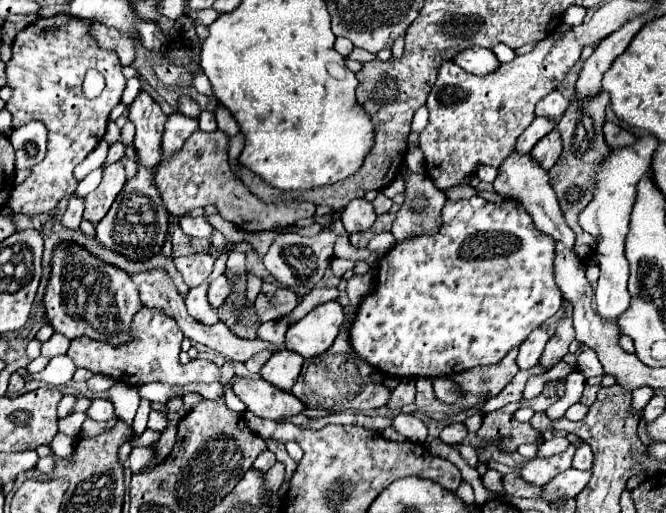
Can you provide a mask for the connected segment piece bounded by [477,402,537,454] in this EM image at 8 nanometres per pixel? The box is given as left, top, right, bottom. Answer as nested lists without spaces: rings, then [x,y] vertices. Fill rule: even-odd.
[[[511,402],[501,410],[485,414],[483,424],[477,430],[477,436],[495,442],[501,448],[501,452],[507,454],[515,452],[519,444],[533,442],[537,430],[533,430],[529,422],[517,422],[513,416],[519,410],[519,406],[519,402]]]

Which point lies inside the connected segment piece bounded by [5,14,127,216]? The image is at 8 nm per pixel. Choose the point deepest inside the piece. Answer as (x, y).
(50, 57)

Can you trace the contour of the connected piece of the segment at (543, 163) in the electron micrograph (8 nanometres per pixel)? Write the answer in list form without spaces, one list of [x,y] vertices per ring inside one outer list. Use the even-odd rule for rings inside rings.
[[[551,130],[547,136],[543,136],[543,140],[539,140],[539,144],[535,144],[535,148],[529,152],[529,156],[543,170],[551,170],[559,158],[559,154],[561,154],[561,148],[563,148],[561,134],[557,130]]]

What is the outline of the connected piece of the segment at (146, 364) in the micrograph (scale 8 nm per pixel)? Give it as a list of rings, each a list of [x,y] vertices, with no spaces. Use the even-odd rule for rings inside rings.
[[[141,308],[131,324],[133,342],[127,346],[111,346],[107,342],[97,342],[89,338],[75,338],[69,346],[69,356],[79,368],[93,370],[97,374],[113,376],[117,382],[129,386],[141,386],[147,382],[169,382],[169,384],[189,384],[189,382],[215,382],[219,378],[219,368],[207,360],[191,360],[189,364],[179,362],[183,332],[173,318],[161,314],[159,310]]]

